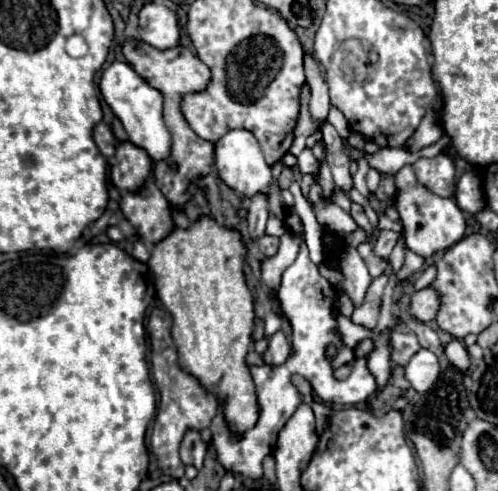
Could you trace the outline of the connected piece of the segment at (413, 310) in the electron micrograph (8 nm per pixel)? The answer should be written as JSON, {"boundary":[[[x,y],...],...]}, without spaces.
{"boundary":[[[433,287],[421,289],[411,297],[409,313],[413,319],[427,323],[427,321],[435,319],[437,311],[439,311],[439,297],[437,297],[437,291]]]}

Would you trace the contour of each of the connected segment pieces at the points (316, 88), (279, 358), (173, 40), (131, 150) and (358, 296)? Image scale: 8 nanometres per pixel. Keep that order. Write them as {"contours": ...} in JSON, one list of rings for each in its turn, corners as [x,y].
{"contours":[[[[305,55],[305,75],[307,75],[307,85],[311,87],[311,101],[309,101],[309,113],[311,119],[315,121],[317,127],[321,127],[327,121],[329,113],[329,93],[327,93],[327,83],[317,67],[317,63]]],[[[277,331],[277,333],[269,339],[269,349],[267,349],[267,353],[263,355],[263,359],[265,359],[267,365],[279,367],[279,365],[283,365],[283,361],[287,361],[289,355],[291,355],[291,345],[289,345],[287,337],[283,335],[283,331]]],[[[159,3],[143,5],[139,13],[139,35],[143,43],[159,51],[173,49],[179,45],[179,25],[175,13]]],[[[123,141],[115,153],[117,169],[111,169],[111,183],[119,191],[137,191],[151,173],[151,157],[145,149]]],[[[345,247],[339,261],[341,261],[341,271],[345,273],[343,293],[347,293],[347,297],[353,301],[355,307],[361,307],[365,303],[365,295],[367,295],[367,289],[373,279],[369,275],[363,259],[359,257],[357,249]]]]}

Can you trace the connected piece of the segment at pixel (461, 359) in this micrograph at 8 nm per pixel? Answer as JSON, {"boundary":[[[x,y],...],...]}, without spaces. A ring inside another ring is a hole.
{"boundary":[[[455,337],[445,345],[445,355],[449,359],[449,363],[453,363],[455,367],[459,367],[461,371],[467,371],[469,367],[469,355],[467,355],[467,349],[461,341],[457,341]]]}

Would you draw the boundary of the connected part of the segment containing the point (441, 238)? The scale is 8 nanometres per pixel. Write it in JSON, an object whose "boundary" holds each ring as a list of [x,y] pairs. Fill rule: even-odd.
{"boundary":[[[405,165],[397,175],[395,175],[395,185],[399,189],[399,199],[397,199],[397,211],[401,215],[403,221],[403,229],[405,229],[405,237],[407,237],[407,247],[421,255],[423,259],[431,259],[435,253],[449,249],[451,245],[455,245],[457,241],[461,241],[465,237],[465,217],[461,213],[461,209],[457,207],[455,201],[451,199],[441,199],[433,193],[429,193],[425,187],[421,187],[415,181],[415,175],[411,171],[409,165]]]}

